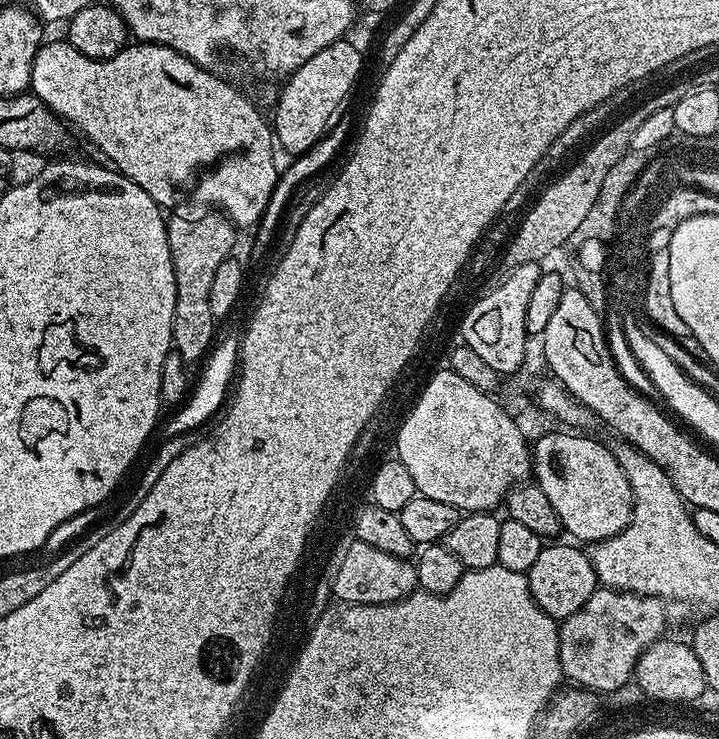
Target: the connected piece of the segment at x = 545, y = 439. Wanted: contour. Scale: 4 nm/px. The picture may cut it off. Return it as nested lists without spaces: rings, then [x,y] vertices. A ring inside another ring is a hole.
[[[568,430],[560,431],[564,432],[548,432],[545,436],[538,437],[536,444],[534,440],[531,445],[531,475],[534,477],[534,483],[540,487],[542,494],[546,494],[550,506],[554,506],[554,511],[558,514],[561,529],[565,533],[569,532],[573,536],[569,536],[573,541],[595,542],[618,534],[628,525],[632,517],[632,491],[618,458],[612,453],[607,443],[599,444],[598,441],[588,437],[591,435],[573,434]]]

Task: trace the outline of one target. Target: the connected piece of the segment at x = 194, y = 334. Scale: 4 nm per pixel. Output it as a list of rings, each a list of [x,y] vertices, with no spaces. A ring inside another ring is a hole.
[[[208,214],[197,222],[196,228],[169,227],[168,241],[172,251],[172,265],[176,279],[176,301],[172,323],[172,346],[185,362],[203,361],[217,335],[217,317],[210,310],[210,289],[218,266],[233,255],[238,229],[223,214]],[[213,335],[213,336],[212,336]]]

